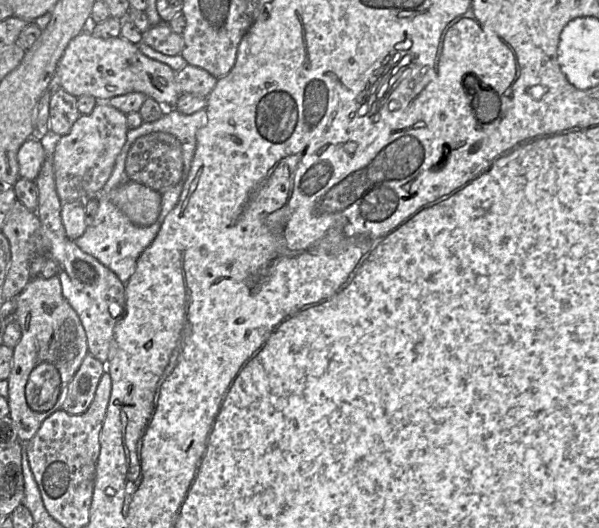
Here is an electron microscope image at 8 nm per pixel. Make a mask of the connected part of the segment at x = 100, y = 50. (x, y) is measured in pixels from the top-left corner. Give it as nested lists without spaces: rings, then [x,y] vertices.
[[[88,29],[74,37],[58,62],[60,86],[69,94],[80,97],[90,95],[99,102],[132,92],[140,92],[166,108],[174,108],[182,94],[175,81],[175,71],[162,62],[144,55],[137,44],[121,36],[99,38]]]

